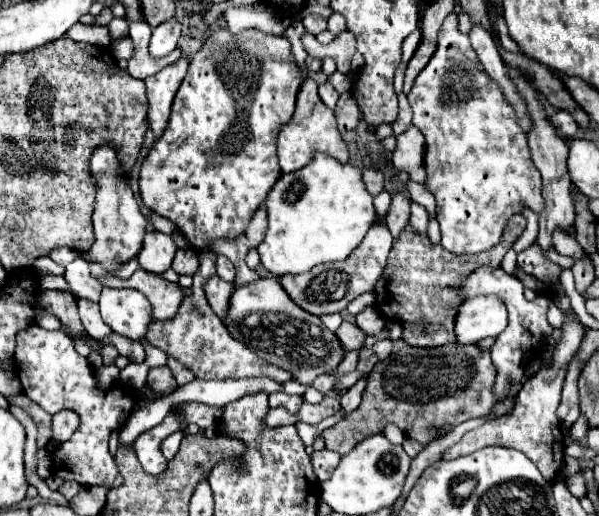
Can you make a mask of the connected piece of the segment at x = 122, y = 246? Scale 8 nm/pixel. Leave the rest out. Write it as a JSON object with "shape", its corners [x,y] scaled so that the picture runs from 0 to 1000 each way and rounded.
{"shape":[[[164,285],[154,297],[150,308],[150,328],[157,347],[164,351],[164,366],[160,366],[160,405],[157,405],[157,452],[160,452],[160,467],[157,475],[137,490],[144,502],[177,517],[180,529],[190,529],[200,514],[214,510],[217,502],[230,498],[230,486],[237,483],[237,463],[244,452],[244,421],[234,413],[234,401],[220,378],[217,355],[210,343],[204,343],[200,335],[200,316],[197,316],[197,300],[190,285]]]}

